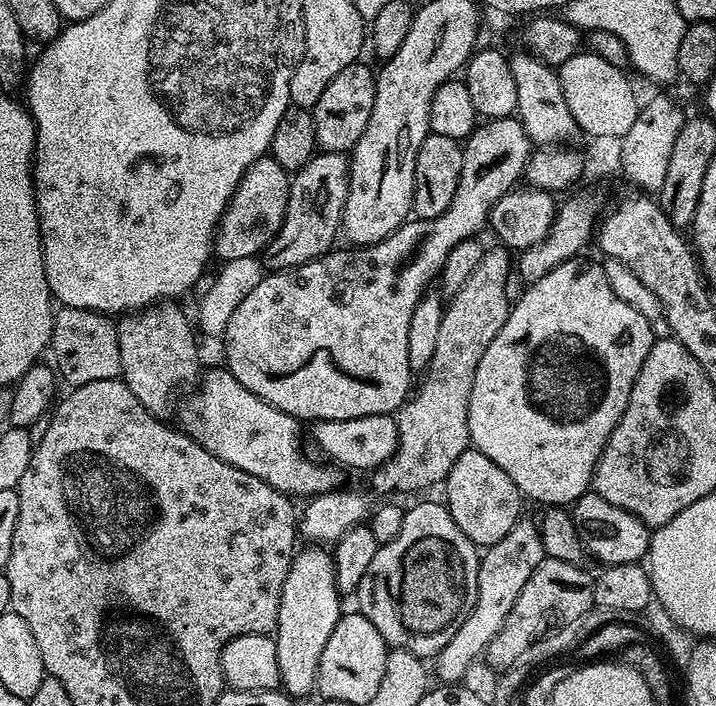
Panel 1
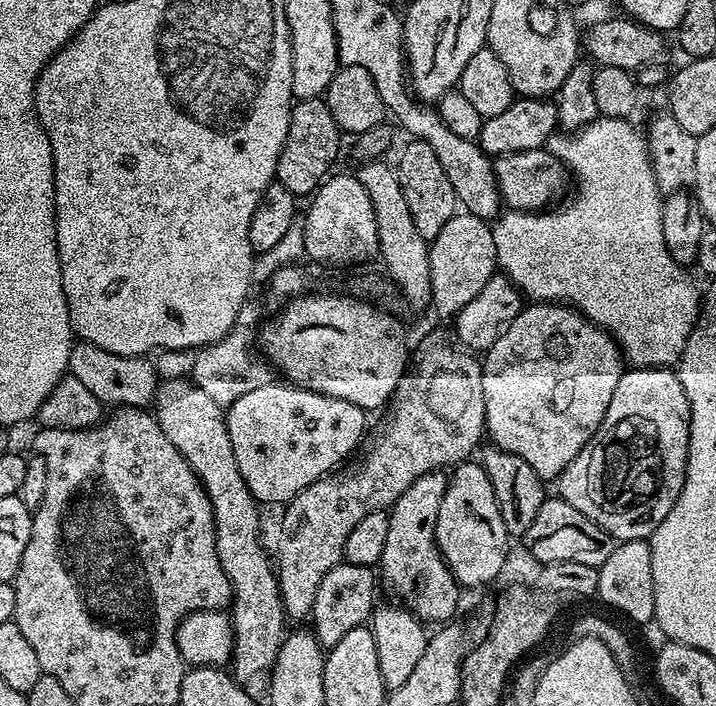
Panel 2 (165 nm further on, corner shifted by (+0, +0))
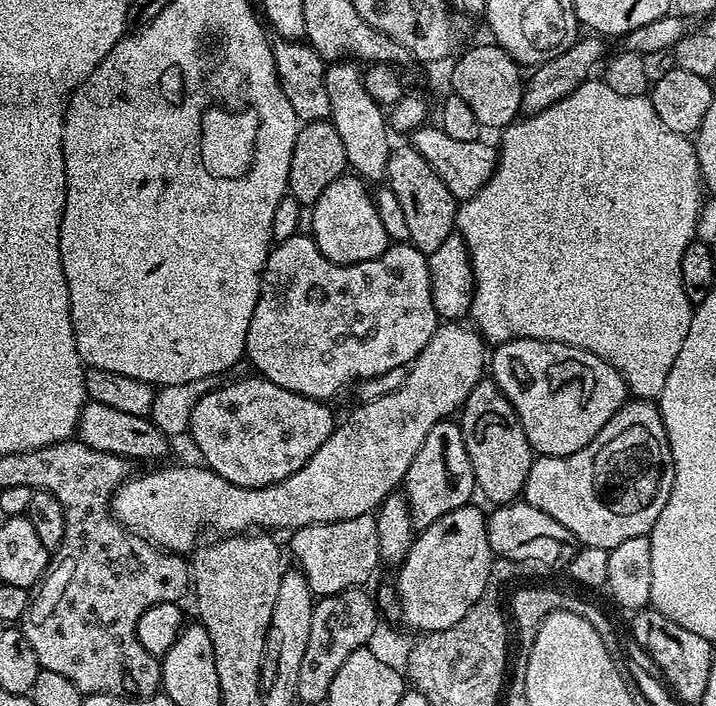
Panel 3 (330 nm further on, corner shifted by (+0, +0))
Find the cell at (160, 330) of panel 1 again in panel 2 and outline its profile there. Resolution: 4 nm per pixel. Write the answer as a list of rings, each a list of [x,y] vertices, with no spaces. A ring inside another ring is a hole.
[[[184,378],[184,380],[164,380],[159,381],[156,389],[156,398],[154,401],[154,415],[158,426],[162,430],[162,434],[166,434],[166,438],[170,438],[170,442],[174,442],[174,450],[178,450],[178,454],[182,454],[182,458],[186,458],[186,462],[194,470],[194,474],[202,482],[202,486],[208,495],[208,501],[212,507],[212,520],[216,523],[216,557],[222,566],[222,570],[226,574],[226,578],[232,587],[232,603],[230,605],[230,615],[232,617],[232,658],[230,661],[231,671],[234,673],[235,679],[241,685],[252,686],[255,680],[260,680],[271,673],[274,662],[278,658],[278,650],[282,646],[286,635],[286,617],[284,615],[284,599],[280,596],[280,581],[278,573],[274,567],[273,561],[270,559],[270,552],[264,549],[264,544],[260,541],[260,512],[257,500],[250,494],[250,490],[246,486],[246,482],[242,482],[242,474],[238,474],[238,462],[234,462],[234,446],[230,446],[230,434],[228,433],[228,422],[226,419],[225,409],[218,403],[214,402],[214,398],[210,398],[210,394],[192,383],[191,379]]]

